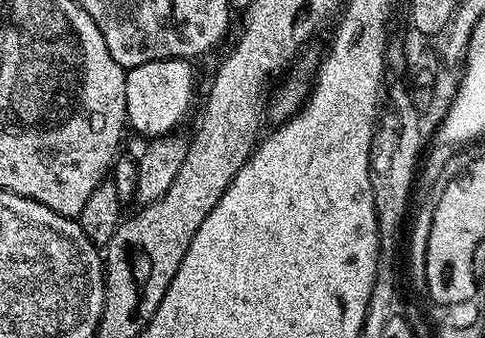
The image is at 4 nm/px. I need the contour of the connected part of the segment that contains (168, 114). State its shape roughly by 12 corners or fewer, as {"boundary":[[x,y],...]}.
{"boundary":[[158,59],[125,77],[130,130],[170,135],[195,99],[190,59]]}

